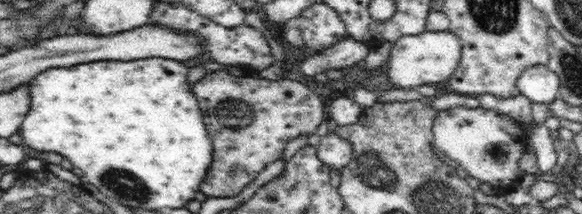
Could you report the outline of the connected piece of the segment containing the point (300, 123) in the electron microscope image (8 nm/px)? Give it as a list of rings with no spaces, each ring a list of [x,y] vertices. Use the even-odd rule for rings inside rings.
[[[220,70],[209,72],[193,83],[192,91],[200,103],[206,129],[214,143],[214,163],[200,184],[200,192],[208,197],[226,198],[239,195],[268,164],[283,157],[283,151],[290,141],[317,133],[319,125],[330,117],[330,107],[324,105],[324,97],[320,97],[317,88],[304,85],[304,81],[289,80],[285,75],[278,80],[252,78],[250,75],[236,78]]]

